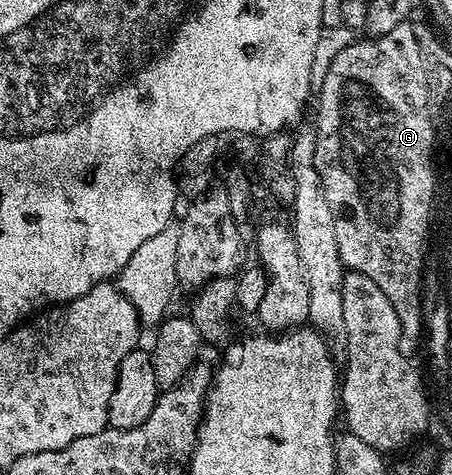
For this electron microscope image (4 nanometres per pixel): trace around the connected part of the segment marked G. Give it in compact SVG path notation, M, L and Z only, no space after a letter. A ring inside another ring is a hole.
M406 22L395 26L395 30L391 30L387 34L382 36L374 36L372 38L361 38L354 39L353 44L347 46L345 50L339 52L336 55L334 62L327 69L326 78L323 79L322 88L316 93L315 104L317 100L317 125L315 125L315 131L317 133L317 156L319 159L319 167L321 170L321 185L323 186L323 194L327 198L327 206L331 206L331 214L335 218L335 242L339 242L339 258L341 263L345 265L348 271L359 271L371 278L372 281L376 283L384 294L386 294L388 301L391 302L392 306L395 308L395 313L398 314L399 326L402 327L402 338L404 340L404 350L409 354L413 354L417 348L417 343L419 345L423 340L423 314L421 318L421 302L423 302L423 296L418 291L418 281L417 275L420 271L420 248L421 248L421 238L424 236L425 231L425 219L426 212L429 211L429 198L430 198L430 185L431 185L431 171L430 171L430 145L433 144L433 134L436 131L432 126L432 114L429 112L428 104L428 82L427 74L424 72L424 60L423 56L419 50L419 42L415 38L415 30L413 29L413 24Z

